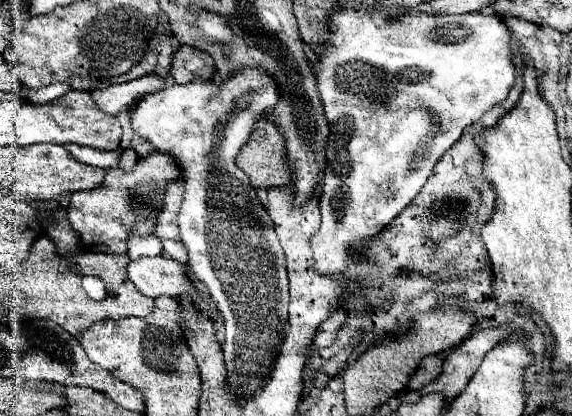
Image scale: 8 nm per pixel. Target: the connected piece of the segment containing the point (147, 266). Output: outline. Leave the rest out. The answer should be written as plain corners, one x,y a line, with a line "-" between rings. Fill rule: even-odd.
157,255
157,257
131,259
127,265
127,275
137,285
137,289
147,297
153,297
153,299
161,295
177,297
177,295
189,293
205,317
209,319
219,317
217,305
213,301
203,299
197,293
197,289
189,283
185,265
173,261
171,257

